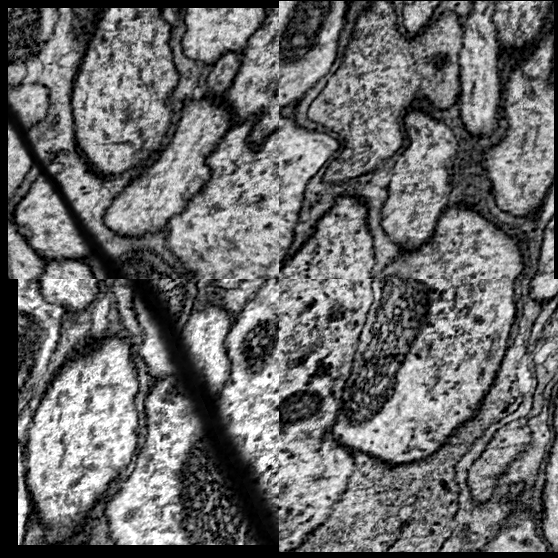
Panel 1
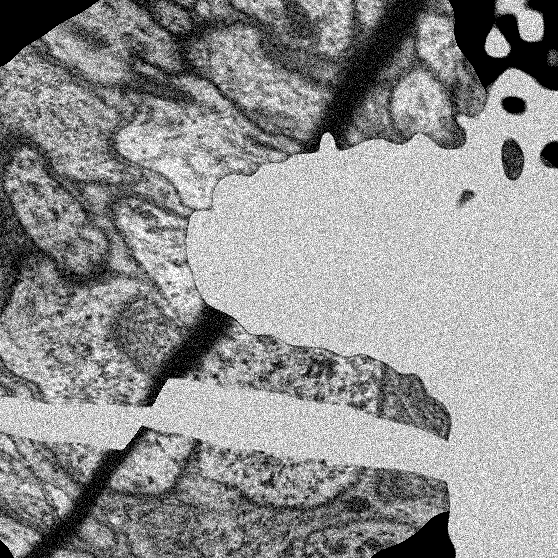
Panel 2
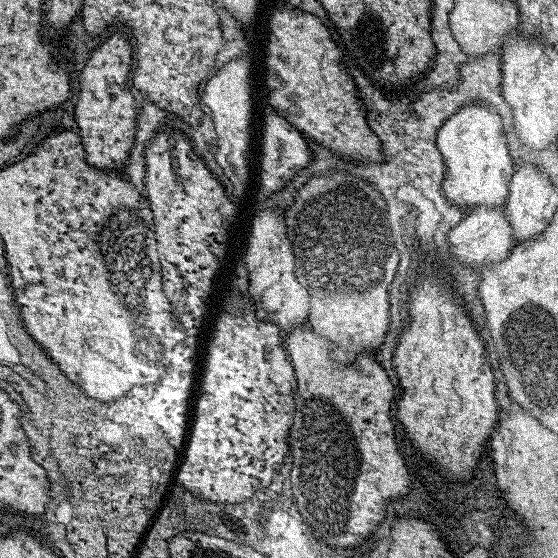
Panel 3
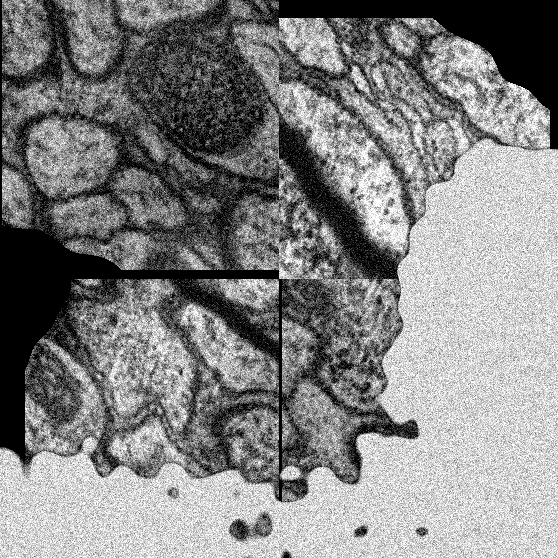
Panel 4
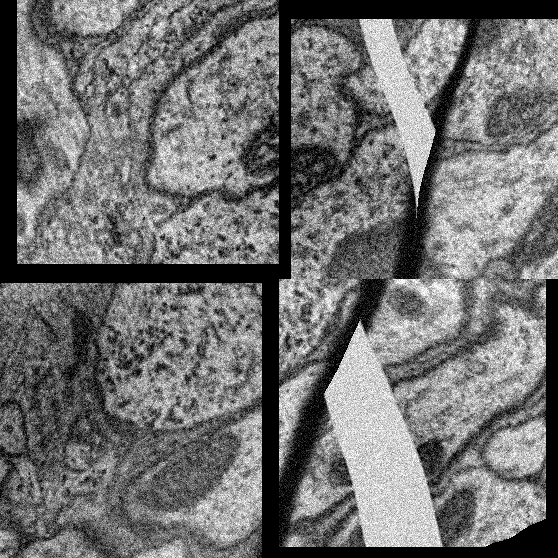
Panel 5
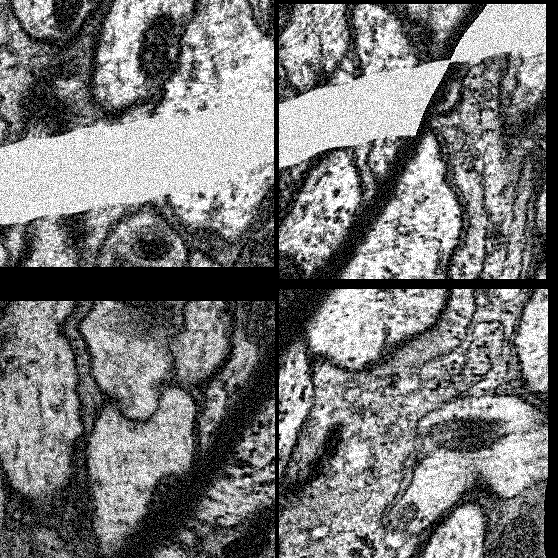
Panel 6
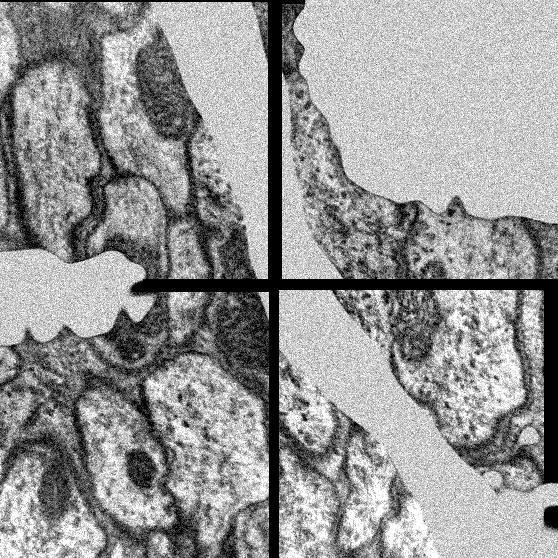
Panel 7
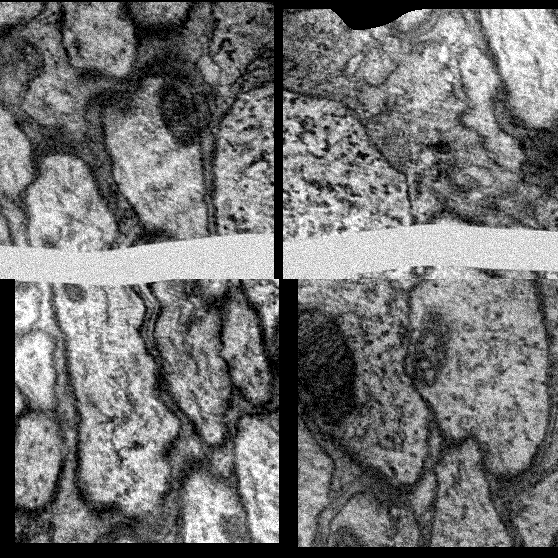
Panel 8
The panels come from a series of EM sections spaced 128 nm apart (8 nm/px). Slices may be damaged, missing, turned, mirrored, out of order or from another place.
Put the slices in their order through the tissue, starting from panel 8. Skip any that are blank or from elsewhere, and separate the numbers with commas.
8, 5, 6, 7, 3, 2, 1, 4

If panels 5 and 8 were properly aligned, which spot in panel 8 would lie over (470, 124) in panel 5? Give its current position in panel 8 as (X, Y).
(363, 516)

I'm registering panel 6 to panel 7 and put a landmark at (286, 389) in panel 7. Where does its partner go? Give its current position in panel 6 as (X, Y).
(312, 228)

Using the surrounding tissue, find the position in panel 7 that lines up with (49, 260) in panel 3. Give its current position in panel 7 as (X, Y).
(482, 322)

